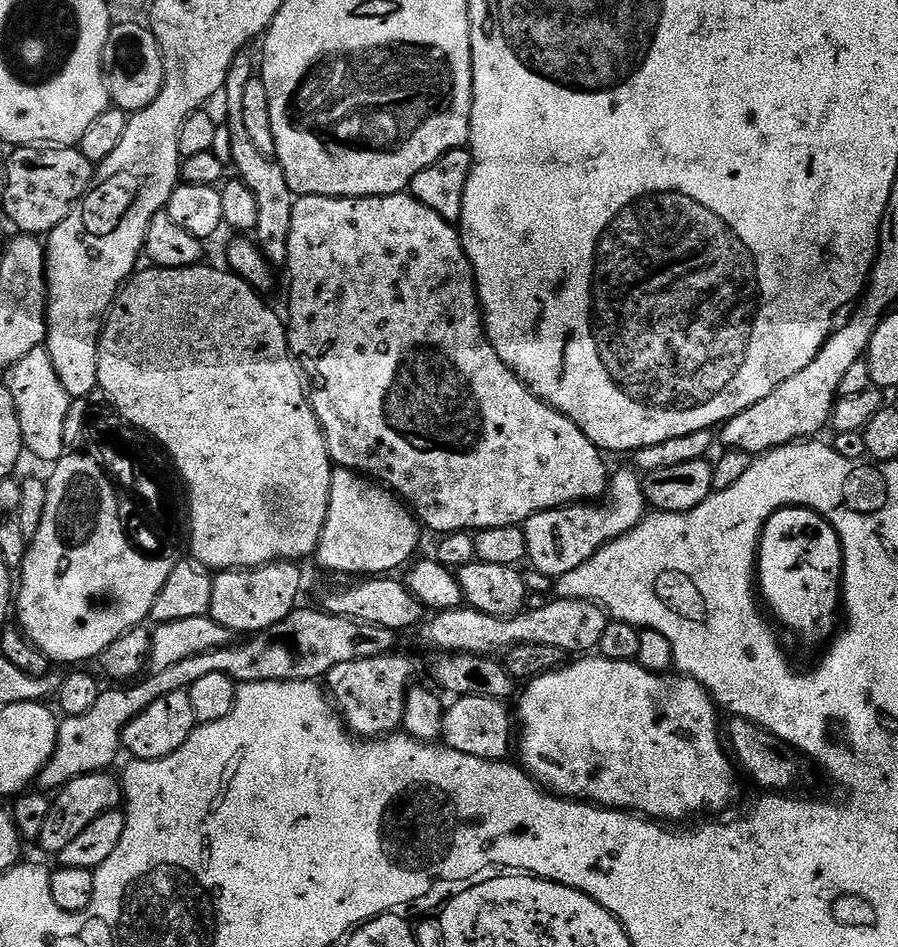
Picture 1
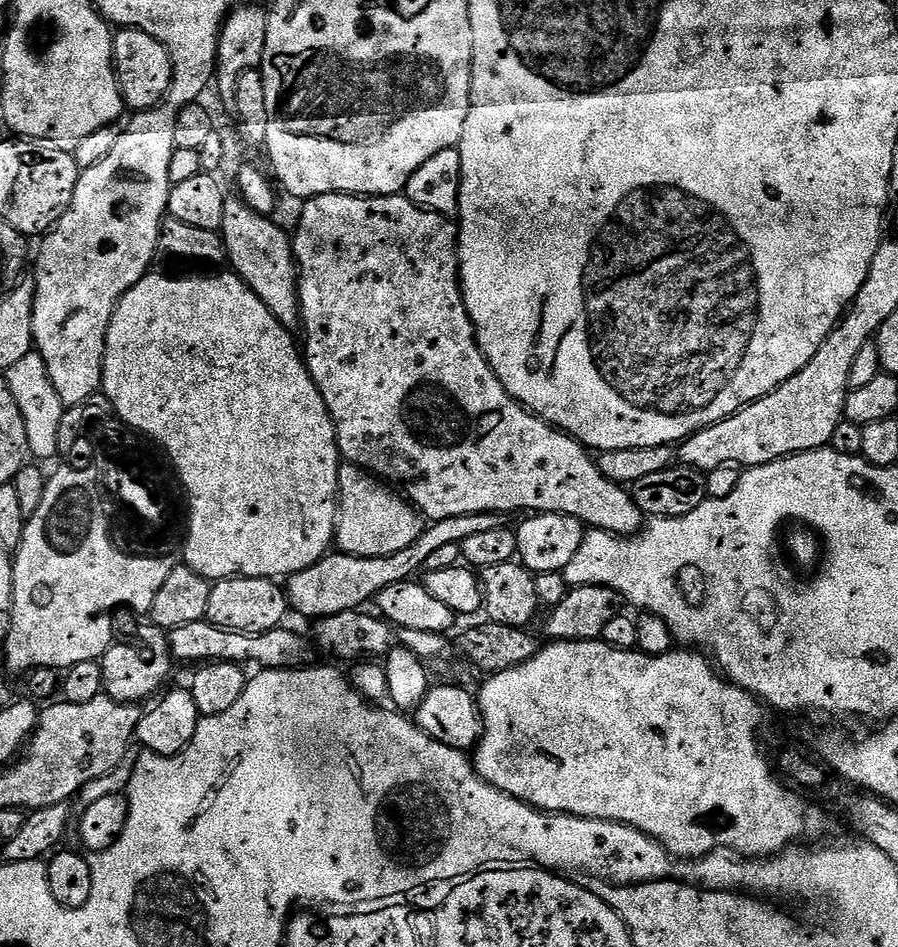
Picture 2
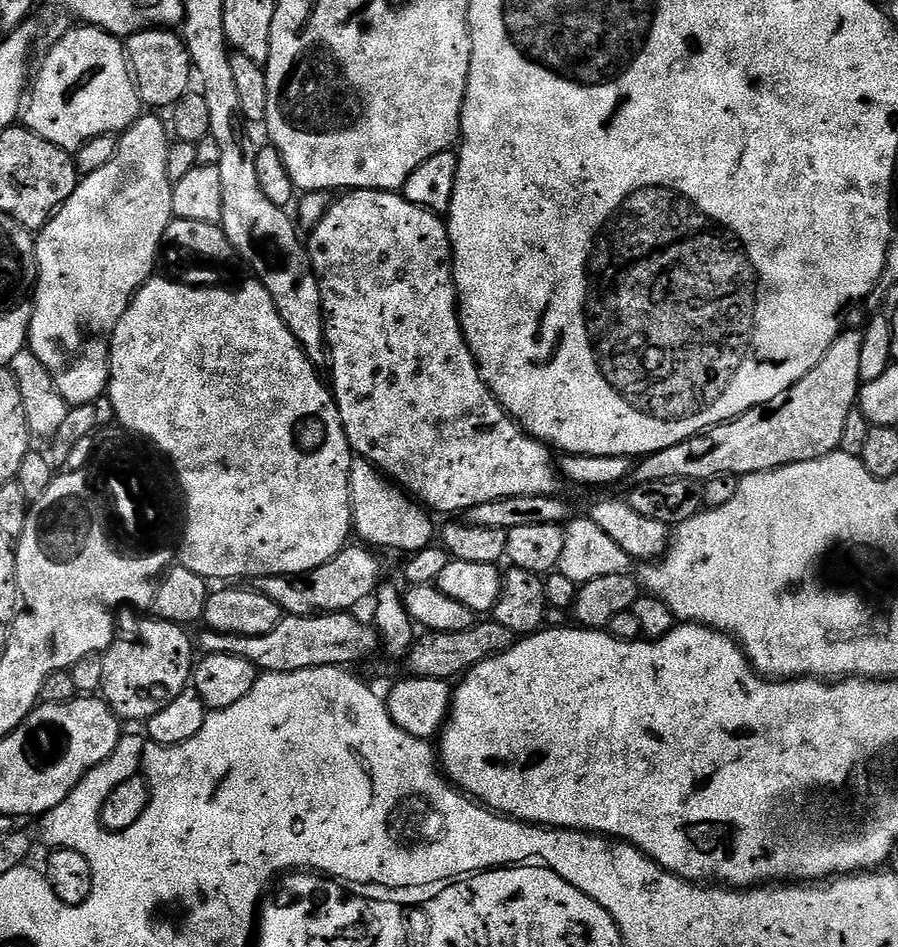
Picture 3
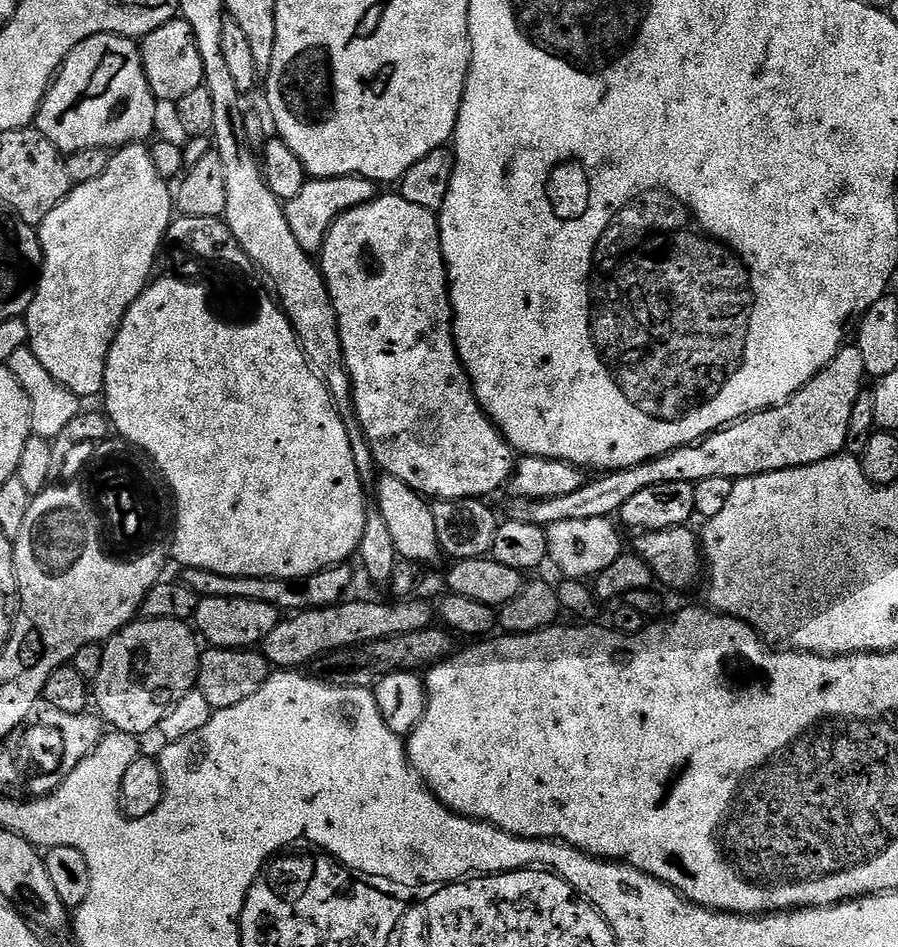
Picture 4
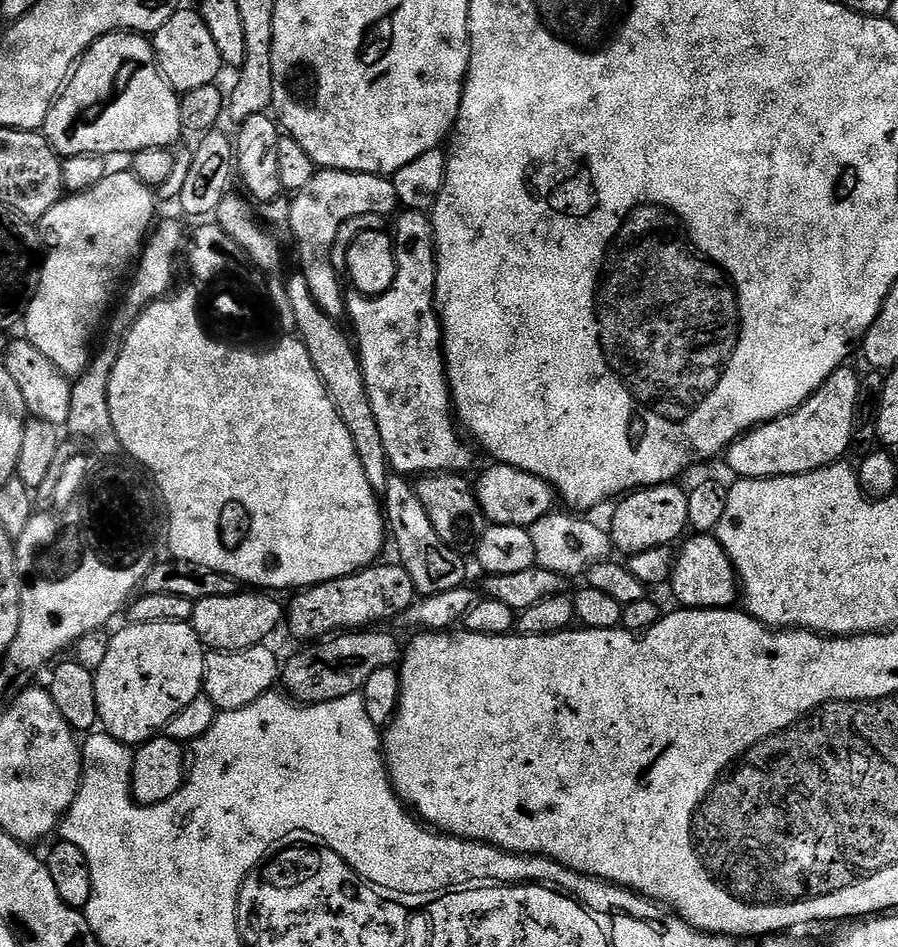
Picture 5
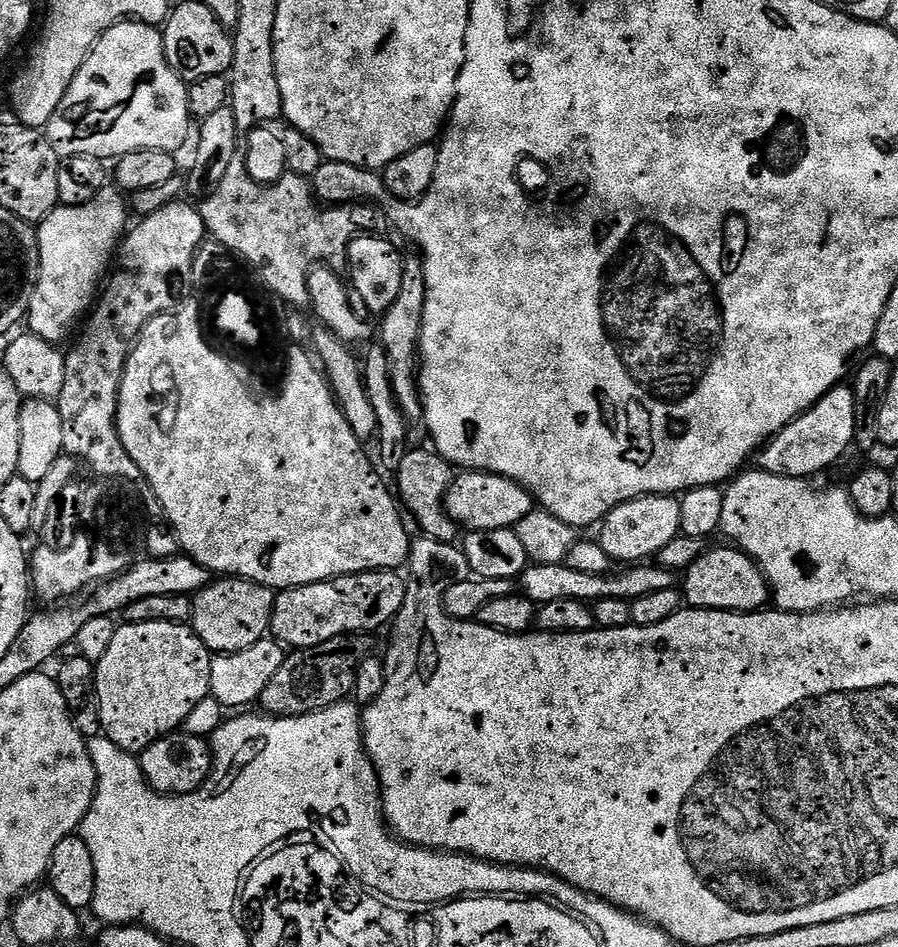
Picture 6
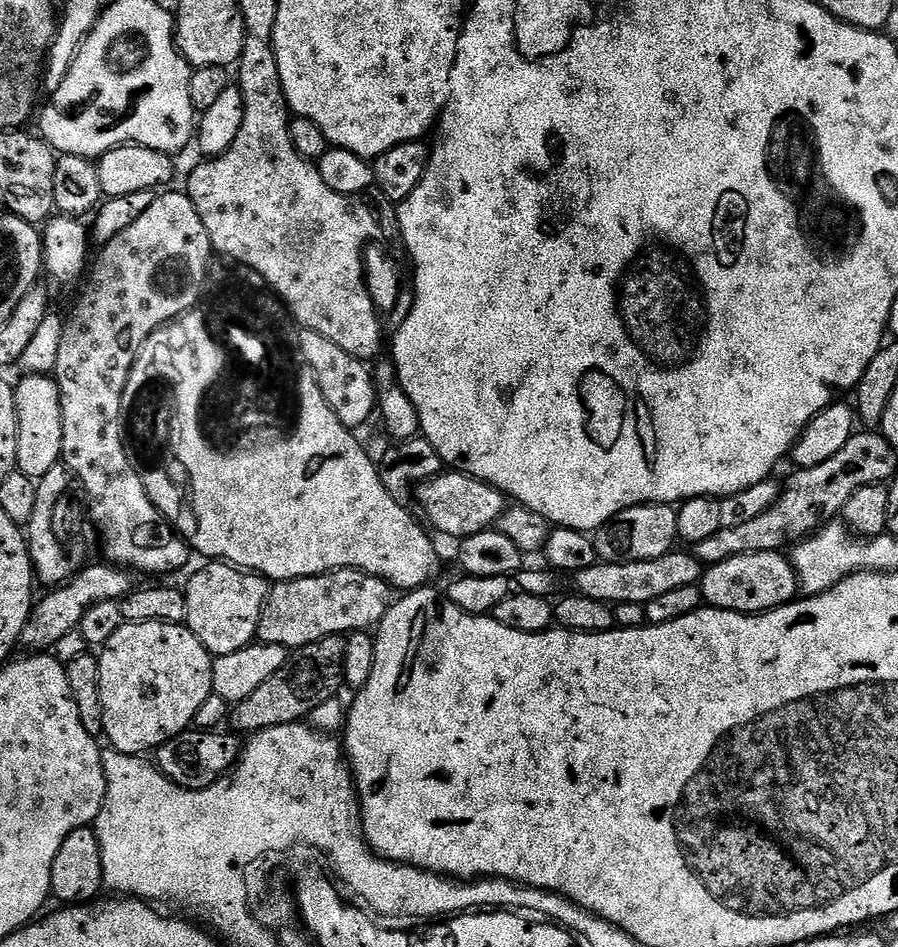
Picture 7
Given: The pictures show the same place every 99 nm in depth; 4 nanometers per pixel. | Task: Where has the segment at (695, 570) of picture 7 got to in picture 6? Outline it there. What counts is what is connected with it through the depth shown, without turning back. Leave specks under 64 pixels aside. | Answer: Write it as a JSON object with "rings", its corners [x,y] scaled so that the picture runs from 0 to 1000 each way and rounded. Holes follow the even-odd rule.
{"rings":[[[631,593],[627,596],[594,595],[584,601],[581,625],[598,640],[608,636],[617,636],[617,631],[639,631],[651,636],[693,633],[703,636],[716,631],[718,627],[729,627],[733,623],[746,623],[755,617],[754,605],[726,593],[713,593],[690,603],[695,604],[683,602],[673,606],[648,606],[648,602],[635,602]]]}

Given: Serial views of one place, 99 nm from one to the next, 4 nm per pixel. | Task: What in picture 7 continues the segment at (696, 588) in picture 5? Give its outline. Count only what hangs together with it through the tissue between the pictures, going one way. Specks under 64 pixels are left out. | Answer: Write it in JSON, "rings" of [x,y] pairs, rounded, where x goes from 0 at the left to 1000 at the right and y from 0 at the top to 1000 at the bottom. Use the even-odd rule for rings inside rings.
{"rings":[[[872,582],[822,585],[822,589],[808,589],[808,593],[790,596],[784,601],[778,619],[787,641],[834,648],[860,646],[872,638],[882,637],[889,629],[886,600]]]}

